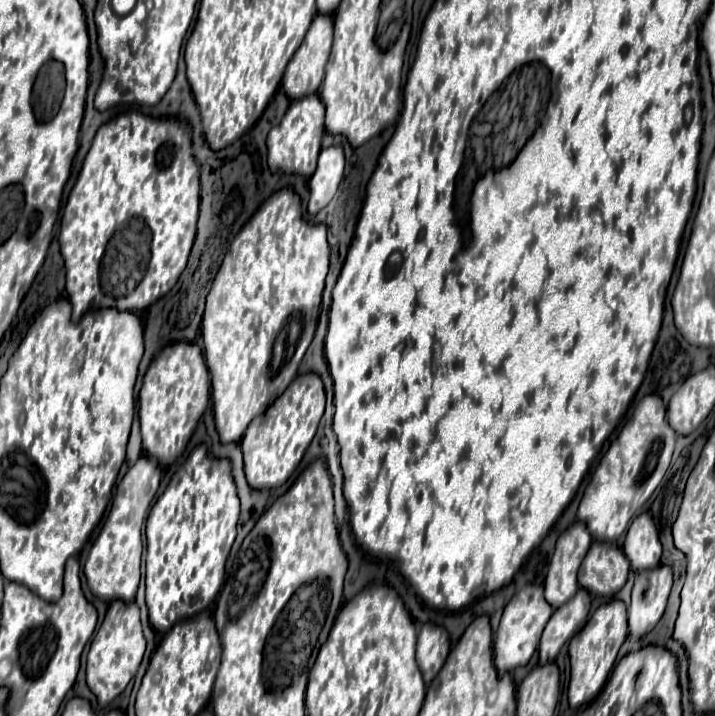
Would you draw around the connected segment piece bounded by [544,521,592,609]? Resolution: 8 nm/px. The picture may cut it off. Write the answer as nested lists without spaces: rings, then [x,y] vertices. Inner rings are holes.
[[[582,521],[572,523],[556,541],[556,549],[546,575],[546,601],[556,609],[566,603],[576,591],[578,567],[590,547],[592,539]]]

